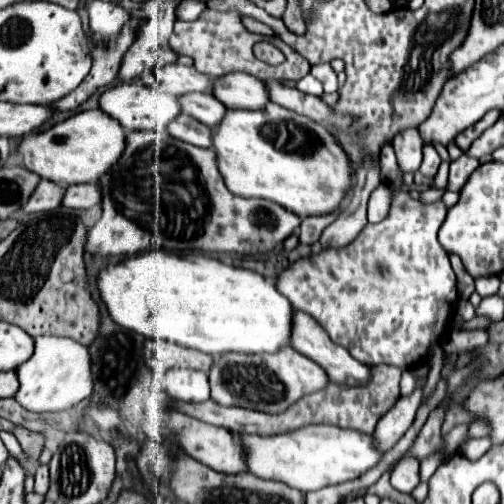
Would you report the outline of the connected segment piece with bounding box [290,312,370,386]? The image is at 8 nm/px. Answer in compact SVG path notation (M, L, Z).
M294 312L294 334L290 334L290 346L294 350L298 350L300 354L308 356L310 360L314 360L318 366L322 366L332 382L344 382L350 386L360 386L360 384L368 382L368 378L370 378L368 366L354 360L350 356L350 352L346 352L342 346L334 344L330 340L330 336L326 334L326 330L322 330L322 326L304 312Z

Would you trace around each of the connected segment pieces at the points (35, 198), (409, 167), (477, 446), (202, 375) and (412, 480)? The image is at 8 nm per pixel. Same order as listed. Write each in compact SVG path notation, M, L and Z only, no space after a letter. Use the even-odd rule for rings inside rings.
M40 180L40 184L34 190L34 194L26 200L26 206L22 206L22 212L32 214L32 212L54 210L54 208L60 206L62 192L64 192L62 186L58 186L58 184L50 182L50 180Z
M408 128L404 132L400 132L394 140L392 140L392 148L396 152L398 158L398 166L402 172L416 172L420 168L422 162L422 138L418 134L416 128Z
M470 438L462 446L462 454L470 460L478 460L482 454L486 454L490 450L490 446L492 446L490 438Z
M168 370L164 390L174 400L206 402L210 398L208 374L200 370Z
M405 457L396 464L390 474L390 482L400 492L412 492L420 482L420 462L413 457Z

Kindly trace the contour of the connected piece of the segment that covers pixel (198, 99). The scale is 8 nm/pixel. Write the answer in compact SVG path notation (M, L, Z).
M186 94L186 96L180 96L178 102L184 114L196 118L198 122L210 128L216 128L226 114L226 106L218 102L212 94Z

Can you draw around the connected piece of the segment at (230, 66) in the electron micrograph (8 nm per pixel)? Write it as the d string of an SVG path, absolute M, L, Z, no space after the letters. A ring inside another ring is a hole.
M206 8L198 16L198 20L194 20L194 22L176 22L174 32L170 36L170 46L178 54L186 54L186 56L194 58L196 70L202 74L210 74L212 78L224 76L228 72L246 72L246 74L256 76L264 82L270 82L270 80L294 80L294 82L298 82L300 78L304 78L310 72L310 64L306 62L306 58L302 58L294 48L290 48L288 44L284 44L276 36L262 36L262 34L254 34L254 32L246 30L246 26L242 26L238 10L218 12L214 8ZM260 40L268 40L276 48L280 48L286 56L286 62L282 66L258 64L256 56L252 54L252 46Z

